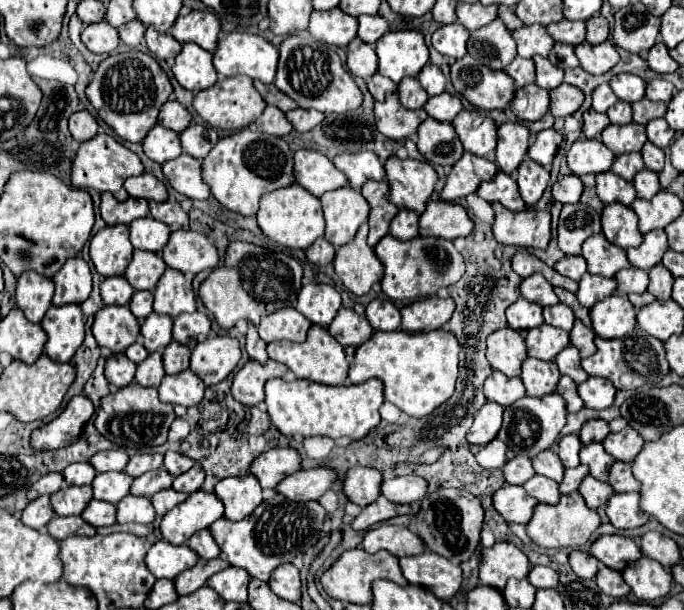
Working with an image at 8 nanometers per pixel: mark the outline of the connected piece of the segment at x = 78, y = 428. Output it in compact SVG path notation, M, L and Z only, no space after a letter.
M74 396L64 412L46 426L32 432L30 444L34 450L58 450L70 446L84 430L84 424L92 418L94 406L86 396Z

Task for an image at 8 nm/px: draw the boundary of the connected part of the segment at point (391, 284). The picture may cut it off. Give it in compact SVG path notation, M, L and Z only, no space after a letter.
M384 236L378 246L374 246L374 254L384 264L384 278L380 282L382 292L390 300L418 300L434 296L440 286L450 286L458 282L464 274L464 258L454 248L450 240L444 238L414 238L414 240L398 240L394 236Z

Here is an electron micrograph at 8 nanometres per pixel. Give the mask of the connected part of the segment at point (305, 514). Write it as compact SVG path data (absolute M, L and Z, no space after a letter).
M278 494L262 502L248 518L240 522L230 522L226 518L216 520L210 526L210 532L226 554L230 566L244 568L252 578L268 582L270 572L286 562L292 562L300 552L314 548L320 538L320 504L318 502L286 502Z

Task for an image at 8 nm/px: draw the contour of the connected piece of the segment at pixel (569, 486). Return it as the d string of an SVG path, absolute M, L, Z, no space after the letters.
M576 466L576 468L570 468L570 470L566 470L564 472L564 480L560 482L560 492L562 494L570 494L570 492L574 492L574 490L578 490L578 486L580 486L580 482L582 482L582 478L588 474L588 470L586 470L586 466Z

